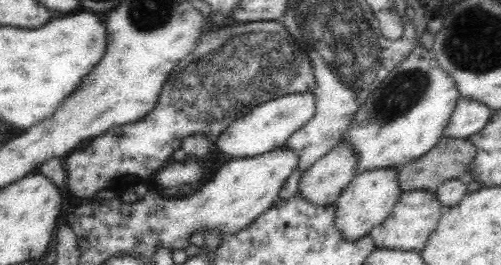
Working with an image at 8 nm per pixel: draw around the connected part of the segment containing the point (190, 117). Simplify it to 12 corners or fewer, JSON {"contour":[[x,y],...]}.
{"contour":[[280,20],[206,31],[142,119],[66,156],[93,199],[147,179],[181,140],[310,91]]}

